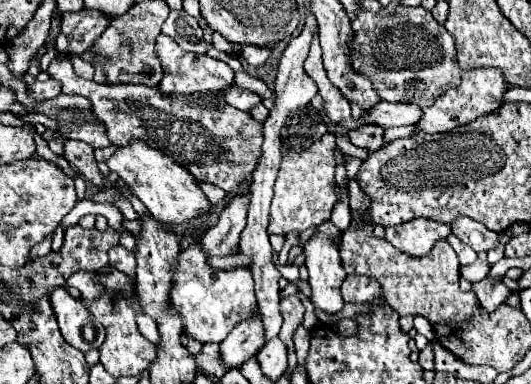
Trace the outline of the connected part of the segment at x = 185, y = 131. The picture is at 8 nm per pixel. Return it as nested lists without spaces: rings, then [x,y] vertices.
[[[55,55],[51,59],[47,73],[51,79],[61,81],[63,93],[91,99],[93,111],[107,127],[107,135],[113,145],[127,147],[131,139],[139,139],[153,149],[163,151],[175,163],[185,167],[197,181],[217,185],[227,193],[239,193],[243,189],[241,185],[249,183],[261,159],[263,123],[231,105],[221,109],[201,109],[185,103],[185,99],[197,97],[197,93],[179,95],[175,101],[167,101],[159,89],[151,89],[147,85],[103,85],[87,81],[75,75],[69,57],[63,55]]]

